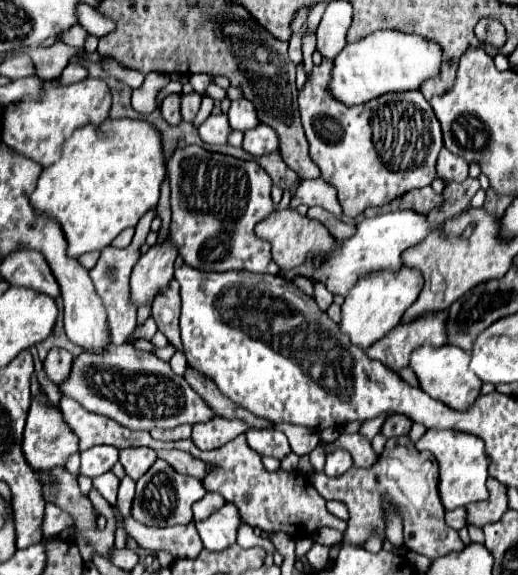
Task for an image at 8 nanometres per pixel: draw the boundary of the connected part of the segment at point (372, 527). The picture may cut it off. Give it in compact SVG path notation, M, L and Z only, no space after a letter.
M399 437L399 439L389 439L385 445L385 451L381 455L381 459L377 461L377 465L373 465L371 469L362 471L352 467L339 475L339 477L327 477L323 471L315 471L311 475L311 485L317 489L317 493L325 499L325 501L341 501L347 505L349 511L349 521L347 521L347 531L345 531L345 539L341 541L341 545L349 543L349 545L361 545L369 533L385 533L385 521L383 521L383 511L381 511L381 499L389 501L395 505L400 515L405 519L405 545L415 551L421 553L429 559L437 559L449 553L457 553L463 551L465 545L459 539L457 531L445 525L445 509L441 505L441 499L438 492L438 465L429 452L419 453L415 449L415 445L409 441L409 437Z

